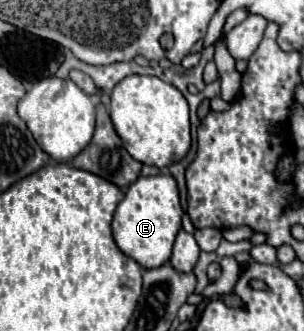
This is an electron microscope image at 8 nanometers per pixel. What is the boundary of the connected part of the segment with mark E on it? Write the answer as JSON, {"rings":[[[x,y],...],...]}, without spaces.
{"rings":[[[162,173],[162,175],[156,175],[156,177],[138,177],[126,189],[124,199],[116,207],[114,221],[112,221],[112,235],[114,235],[114,241],[116,241],[118,249],[124,255],[134,259],[144,269],[154,269],[154,267],[160,267],[160,265],[168,263],[168,259],[172,255],[174,237],[180,231],[180,227],[182,227],[180,221],[182,221],[182,207],[180,207],[180,197],[178,197],[178,189],[176,189],[174,177],[168,175],[168,173]]]}

